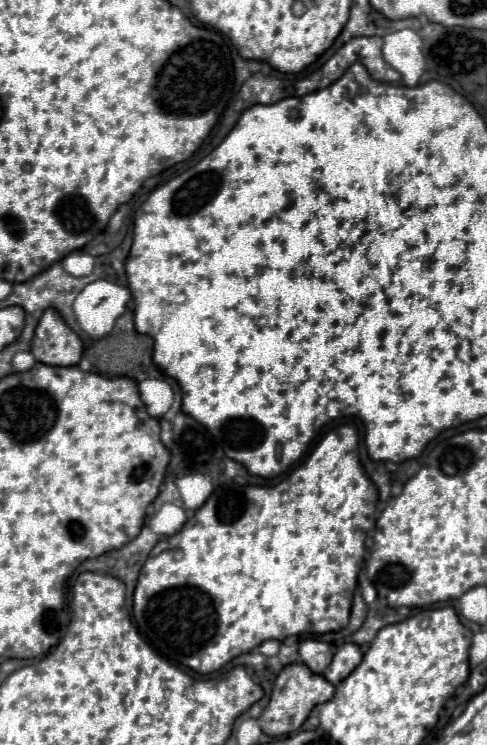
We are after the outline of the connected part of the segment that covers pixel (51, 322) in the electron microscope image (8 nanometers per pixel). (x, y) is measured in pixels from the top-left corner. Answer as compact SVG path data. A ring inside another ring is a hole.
M49 308L41 316L31 342L35 360L49 366L75 366L81 360L81 352L81 338L63 322L57 310Z

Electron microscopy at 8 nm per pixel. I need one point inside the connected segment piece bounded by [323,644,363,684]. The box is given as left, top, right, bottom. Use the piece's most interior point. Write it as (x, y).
(347, 656)

